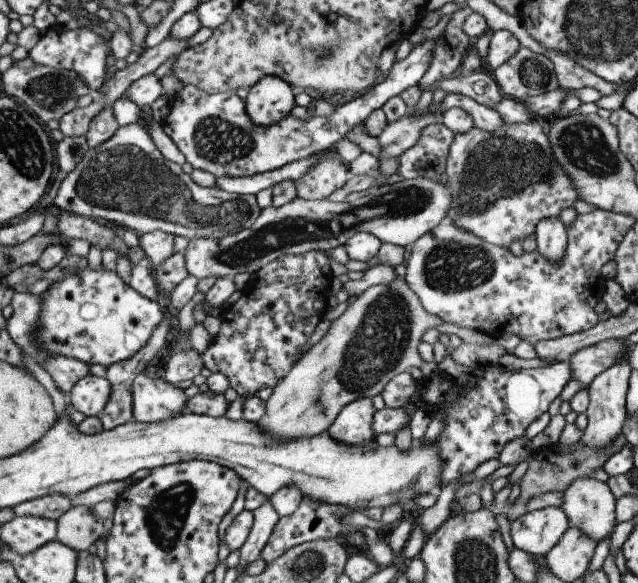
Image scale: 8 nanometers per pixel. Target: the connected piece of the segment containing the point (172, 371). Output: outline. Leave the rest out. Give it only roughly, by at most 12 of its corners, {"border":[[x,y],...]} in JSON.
{"border":[[194,347],[173,353],[165,379],[178,385],[200,375],[203,354]]}

